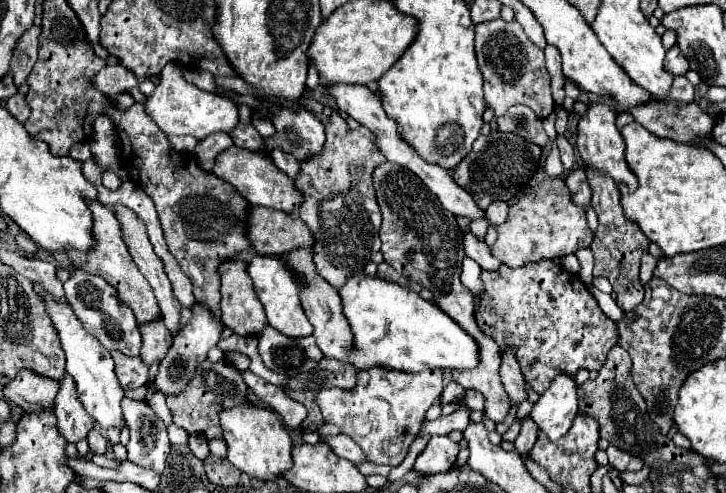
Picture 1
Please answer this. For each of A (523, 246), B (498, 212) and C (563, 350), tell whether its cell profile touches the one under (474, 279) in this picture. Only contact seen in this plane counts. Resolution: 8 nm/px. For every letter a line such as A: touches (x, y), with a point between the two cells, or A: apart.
A: apart
B: apart
C: touches (483, 284)

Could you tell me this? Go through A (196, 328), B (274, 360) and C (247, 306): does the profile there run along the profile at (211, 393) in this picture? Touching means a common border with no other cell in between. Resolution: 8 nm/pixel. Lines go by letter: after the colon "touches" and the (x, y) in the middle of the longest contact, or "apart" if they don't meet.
A: touches (190, 382)
B: apart
C: apart

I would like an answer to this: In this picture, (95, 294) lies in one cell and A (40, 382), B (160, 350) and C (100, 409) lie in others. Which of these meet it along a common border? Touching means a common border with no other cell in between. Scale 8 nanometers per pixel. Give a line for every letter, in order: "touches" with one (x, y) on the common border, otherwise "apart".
A: apart
B: touches (141, 339)
C: touches (85, 329)

